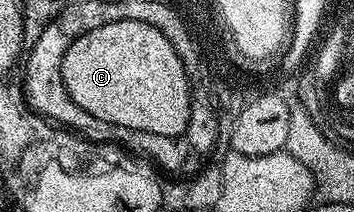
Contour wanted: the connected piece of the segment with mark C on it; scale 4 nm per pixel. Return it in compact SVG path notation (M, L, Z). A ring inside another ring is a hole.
M118 16L112 24L104 24L90 32L84 32L71 44L64 56L62 79L64 80L64 88L68 88L68 96L72 96L72 100L76 100L76 104L80 108L84 108L86 115L93 119L95 123L100 120L108 120L108 124L116 124L120 128L136 128L140 132L156 132L156 136L168 136L169 138L176 138L186 133L192 101L191 82L176 48L170 42L169 33L161 25L152 22L141 22L140 20L126 20Z

